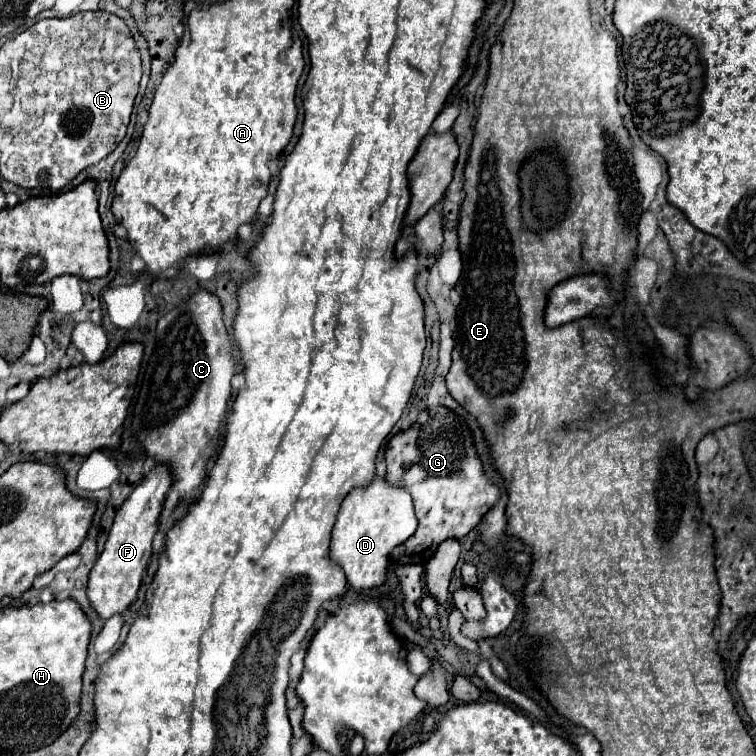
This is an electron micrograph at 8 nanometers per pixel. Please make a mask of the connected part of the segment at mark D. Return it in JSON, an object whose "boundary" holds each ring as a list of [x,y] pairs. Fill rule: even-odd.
{"boundary":[[[374,476],[364,488],[354,488],[338,512],[336,526],[332,530],[330,556],[340,564],[348,582],[356,590],[380,586],[386,580],[386,568],[390,564],[388,554],[408,540],[416,532],[416,516],[412,496],[400,484],[392,484],[386,478]]]}

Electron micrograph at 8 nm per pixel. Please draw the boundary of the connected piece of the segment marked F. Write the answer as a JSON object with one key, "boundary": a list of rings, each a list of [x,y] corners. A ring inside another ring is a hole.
{"boundary":[[[156,464],[154,470],[134,488],[134,492],[116,512],[104,552],[98,556],[88,580],[88,600],[102,622],[110,620],[114,614],[122,616],[138,592],[142,572],[148,566],[152,554],[152,538],[158,530],[158,516],[170,490],[170,478],[172,474],[168,468]]]}

